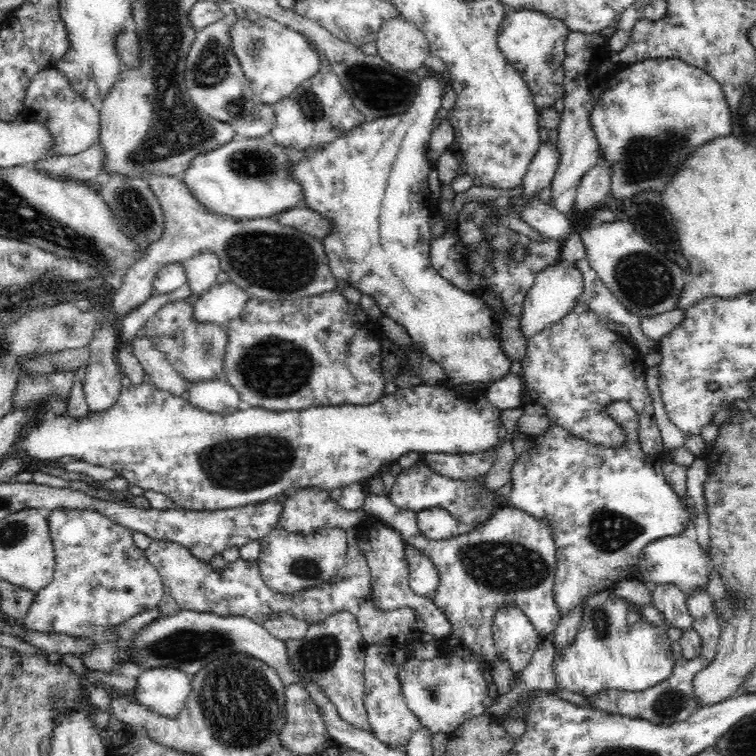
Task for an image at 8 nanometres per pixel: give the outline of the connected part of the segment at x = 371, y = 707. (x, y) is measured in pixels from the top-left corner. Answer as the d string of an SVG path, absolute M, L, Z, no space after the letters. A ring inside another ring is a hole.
M369 644L366 648L364 704L370 721L370 732L379 735L387 746L401 747L401 743L407 742L421 727L420 719L408 708L406 697L402 695L401 667L411 657L399 644Z

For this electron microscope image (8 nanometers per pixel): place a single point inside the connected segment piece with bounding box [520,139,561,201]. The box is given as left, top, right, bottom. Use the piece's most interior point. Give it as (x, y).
(544, 165)

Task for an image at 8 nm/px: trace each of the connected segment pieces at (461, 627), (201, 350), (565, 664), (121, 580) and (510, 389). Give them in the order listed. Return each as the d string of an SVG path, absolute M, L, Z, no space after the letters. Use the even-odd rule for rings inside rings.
M386 495L367 496L362 509L400 532L408 546L412 546L420 553L430 557L432 563L436 565L438 575L440 575L440 584L432 600L439 609L442 609L442 612L445 612L446 617L452 623L452 634L447 635L440 642L441 653L454 654L466 660L475 660L486 666L490 665L497 656L493 618L498 607L502 606L504 602L517 602L517 605L524 609L526 616L529 616L530 623L540 633L541 640L556 630L560 620L558 614L561 611L554 600L554 580L557 576L558 559L557 528L548 518L529 516L522 509L510 506L495 512L488 523L482 524L477 531L462 533L460 536L444 540L428 540L422 535L422 532L419 532L416 512L394 506L392 500Z
M167 297L167 303L147 320L140 333L152 339L156 348L187 382L224 377L223 360L226 344L229 343L229 332L223 324L196 320L194 304L186 299L174 301Z
M604 589L584 604L584 616L575 643L558 650L553 662L555 682L562 690L584 696L598 695L602 691L642 692L664 682L677 663L672 643L662 627L652 623L628 625L626 614L632 608L624 598Z
M65 506L48 511L48 525L55 554L55 572L50 584L35 593L32 608L24 618L26 631L42 631L87 639L91 648L82 654L82 662L89 670L110 673L114 652L120 643L117 628L131 616L144 609L158 607L165 595L162 575L148 560L145 551L136 547L133 531L117 524L98 509L71 509Z
M508 373L505 377L493 382L484 390L486 399L498 407L501 411L512 410L512 408L523 408L522 399L524 385L518 373Z

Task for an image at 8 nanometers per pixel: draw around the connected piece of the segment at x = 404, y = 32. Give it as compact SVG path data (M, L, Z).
M390 17L378 31L377 56L388 64L413 71L432 55L425 32L404 17Z

